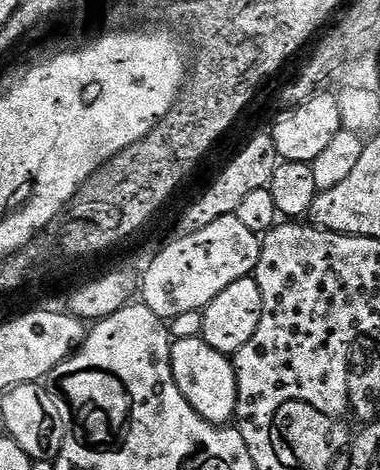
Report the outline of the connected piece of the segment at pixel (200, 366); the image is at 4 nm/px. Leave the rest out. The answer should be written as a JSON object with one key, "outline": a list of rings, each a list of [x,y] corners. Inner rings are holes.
{"outline":[[[203,338],[179,339],[171,345],[171,368],[173,377],[198,415],[216,425],[227,425],[235,419],[237,397],[237,377],[235,364],[228,356],[222,355]]]}

